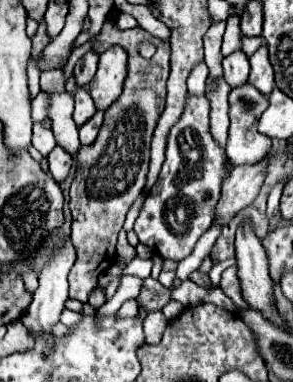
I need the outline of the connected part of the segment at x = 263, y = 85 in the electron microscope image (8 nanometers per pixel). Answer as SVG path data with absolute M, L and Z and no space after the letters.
M261 45L253 55L251 55L251 75L249 75L249 83L255 85L259 91L263 91L265 95L269 95L273 91L273 67L269 63L269 55L267 55L267 47Z

